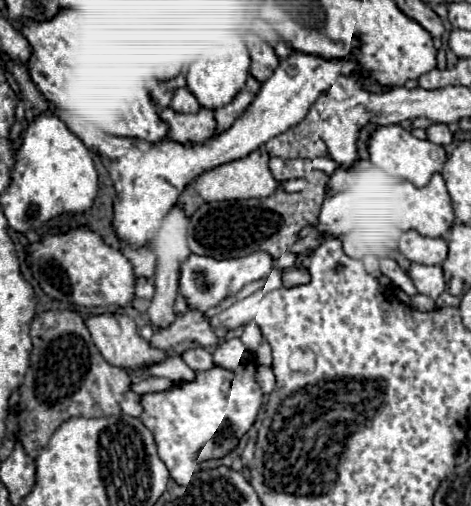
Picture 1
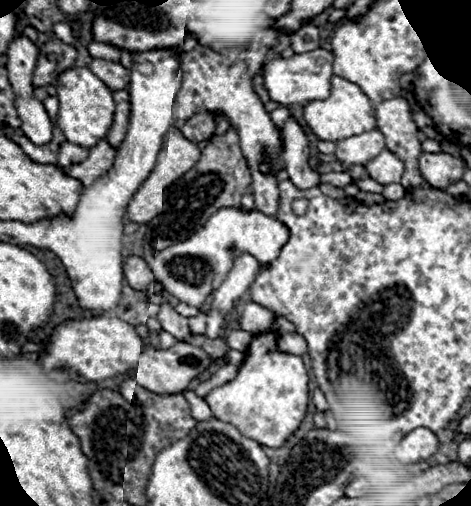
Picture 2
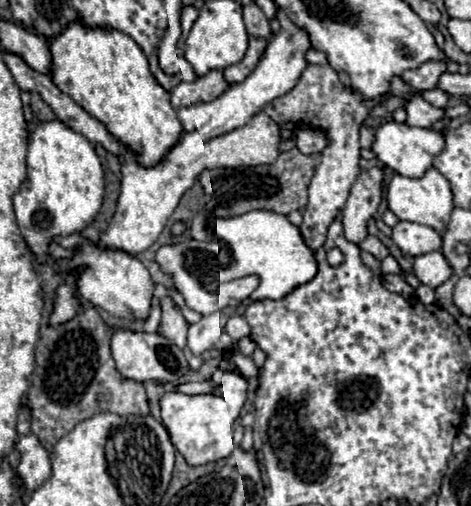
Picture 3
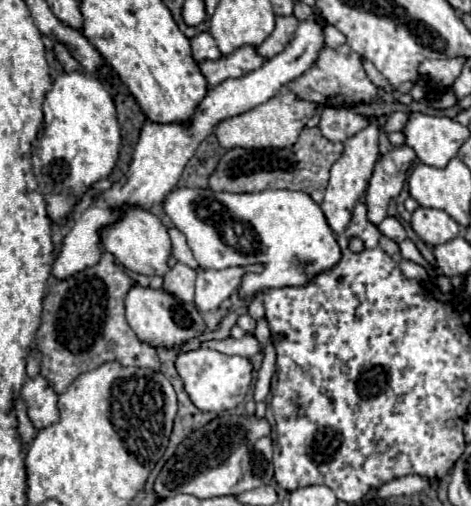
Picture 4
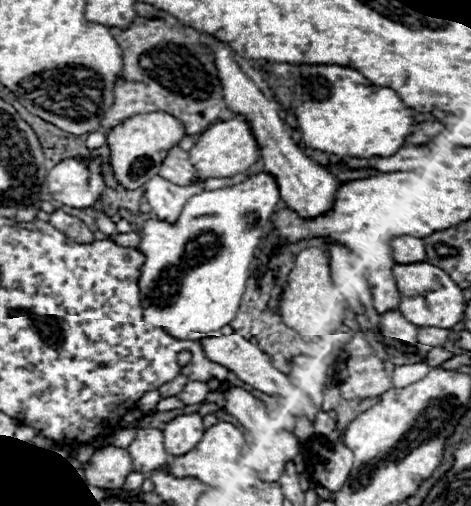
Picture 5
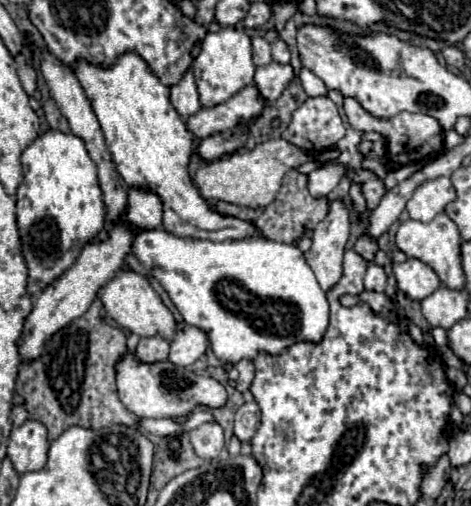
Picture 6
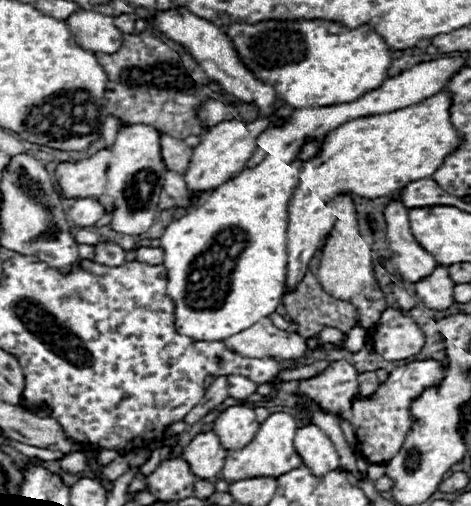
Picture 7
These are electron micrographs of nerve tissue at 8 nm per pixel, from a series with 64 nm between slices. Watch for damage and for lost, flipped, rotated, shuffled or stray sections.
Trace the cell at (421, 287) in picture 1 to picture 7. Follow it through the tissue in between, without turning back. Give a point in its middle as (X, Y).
(204, 456)

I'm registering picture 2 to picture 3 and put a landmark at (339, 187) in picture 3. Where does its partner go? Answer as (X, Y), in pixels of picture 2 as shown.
(269, 146)

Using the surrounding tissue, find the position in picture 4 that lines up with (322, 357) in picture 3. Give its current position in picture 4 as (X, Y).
(335, 340)

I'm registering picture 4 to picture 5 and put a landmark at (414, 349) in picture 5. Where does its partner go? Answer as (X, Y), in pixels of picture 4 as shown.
(301, 34)

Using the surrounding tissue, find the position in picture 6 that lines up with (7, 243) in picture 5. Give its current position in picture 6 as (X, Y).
(281, 481)

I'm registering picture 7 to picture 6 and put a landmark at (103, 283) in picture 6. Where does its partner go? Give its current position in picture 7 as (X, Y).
(239, 101)

